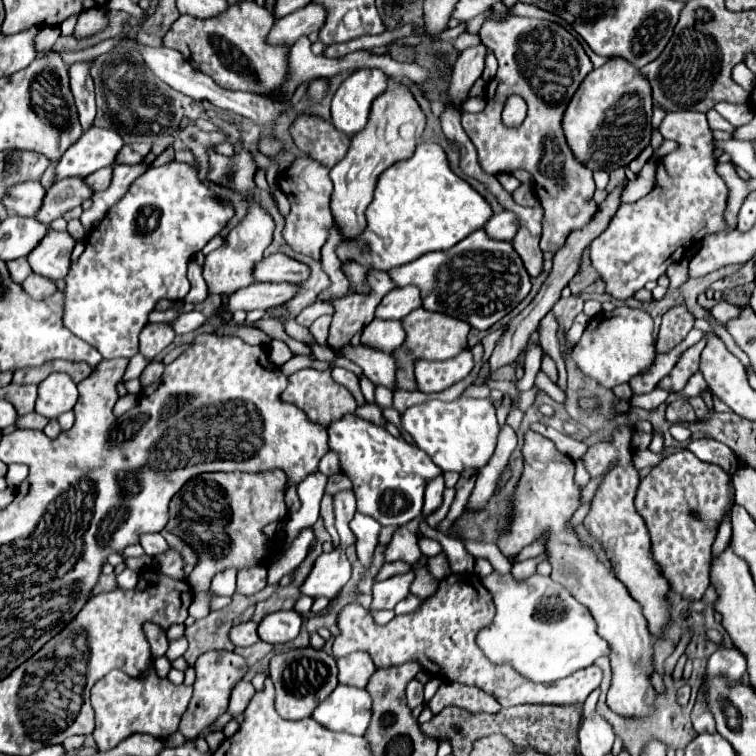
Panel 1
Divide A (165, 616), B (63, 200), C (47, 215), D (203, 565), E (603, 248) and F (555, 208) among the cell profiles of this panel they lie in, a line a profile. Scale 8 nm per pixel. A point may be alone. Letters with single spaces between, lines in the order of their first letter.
A
B C
D
E
F

